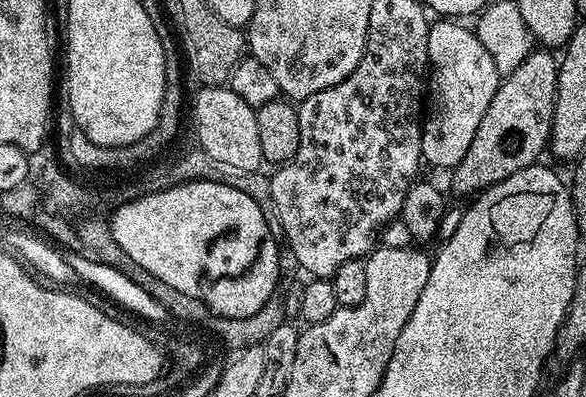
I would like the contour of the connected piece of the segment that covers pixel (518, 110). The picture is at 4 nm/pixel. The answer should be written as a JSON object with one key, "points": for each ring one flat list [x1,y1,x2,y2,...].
{"points":[[534,48,526,56,526,60,522,64,518,64,518,68,514,68,514,72,503,75,502,81,498,89,494,92,494,100,490,100,490,108,486,108,486,116,482,116,482,124,478,124,478,132,474,132,474,140,470,143,470,149,466,151,466,156,462,156,462,160,451,171,452,190,456,194,472,194,479,195,481,192,494,185,496,182,506,180,510,176,514,176,514,172,524,170,527,166,533,165,537,161,536,158,540,153,545,153,546,147,549,145,552,136,552,117,554,116,554,104,556,103,556,71,558,69,558,58,551,49]]}

